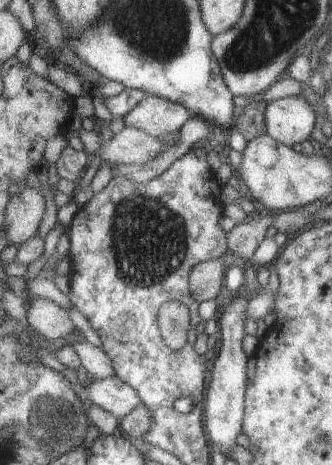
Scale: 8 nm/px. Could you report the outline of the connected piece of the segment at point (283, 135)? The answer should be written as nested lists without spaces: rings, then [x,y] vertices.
[[[300,96],[274,100],[269,103],[266,116],[269,134],[289,147],[310,139],[316,122],[314,108]]]

